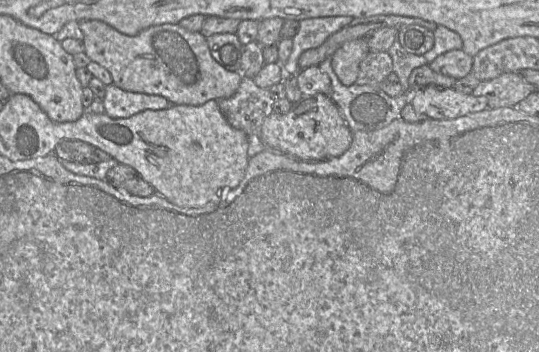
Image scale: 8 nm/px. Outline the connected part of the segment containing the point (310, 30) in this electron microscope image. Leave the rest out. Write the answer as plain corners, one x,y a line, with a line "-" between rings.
327,16
303,19
300,29
293,38
293,48
288,60
283,64
288,74
301,71
298,65
300,55
321,46
332,34
347,26
353,20
350,16

